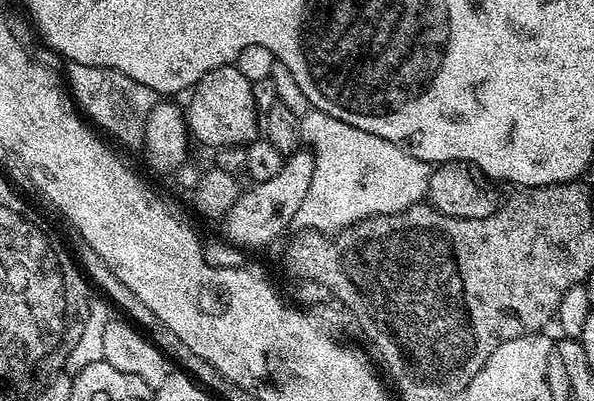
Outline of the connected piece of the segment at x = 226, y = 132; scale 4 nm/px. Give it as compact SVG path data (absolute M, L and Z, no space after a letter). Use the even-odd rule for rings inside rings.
M236 65L220 66L209 70L207 76L197 81L188 95L187 125L190 135L205 146L220 148L223 146L248 147L259 138L259 111L252 95L253 83L239 72Z

